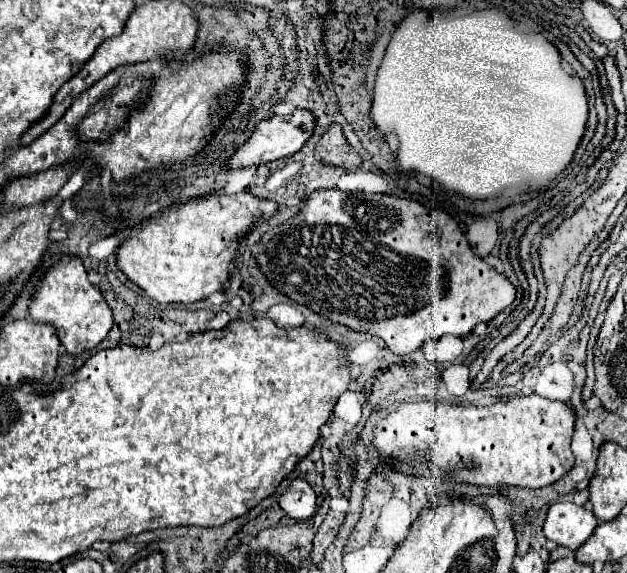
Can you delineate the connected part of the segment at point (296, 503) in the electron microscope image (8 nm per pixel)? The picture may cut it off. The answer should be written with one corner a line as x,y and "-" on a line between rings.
295,479
279,497
279,507
297,521
313,517
317,509
317,493
305,479

